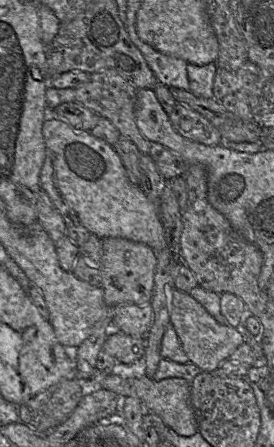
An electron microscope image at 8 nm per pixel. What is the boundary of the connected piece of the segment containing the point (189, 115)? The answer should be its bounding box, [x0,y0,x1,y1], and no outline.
[168,103,222,146]

